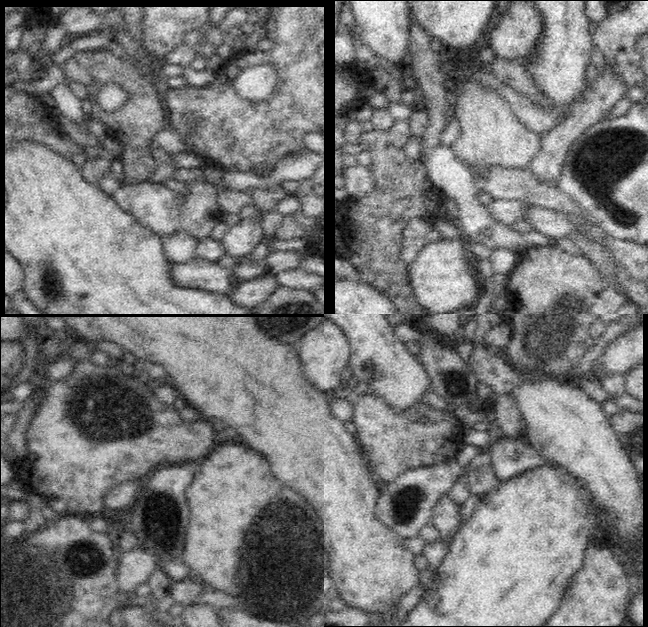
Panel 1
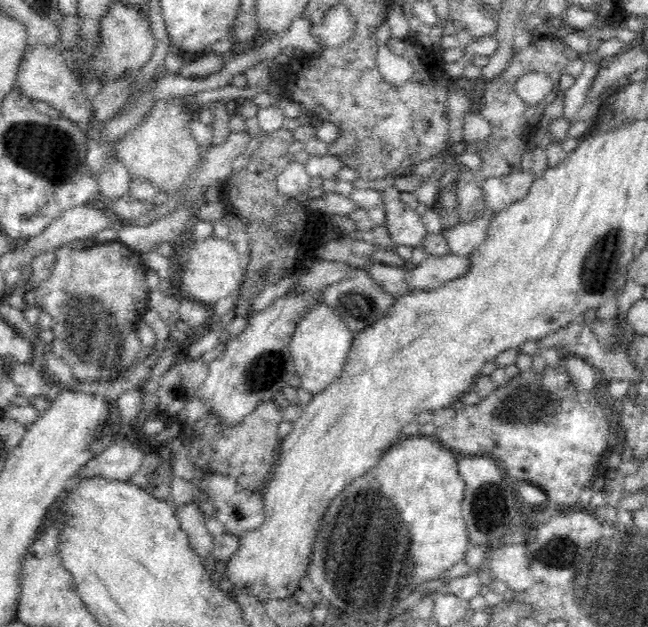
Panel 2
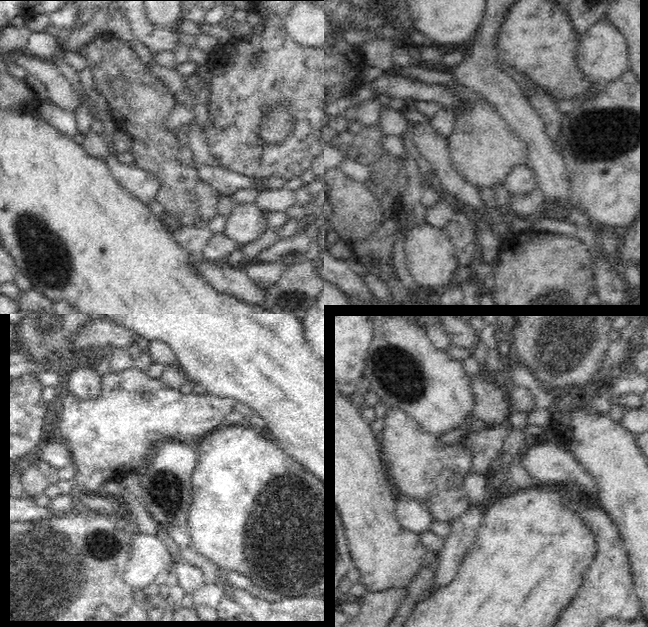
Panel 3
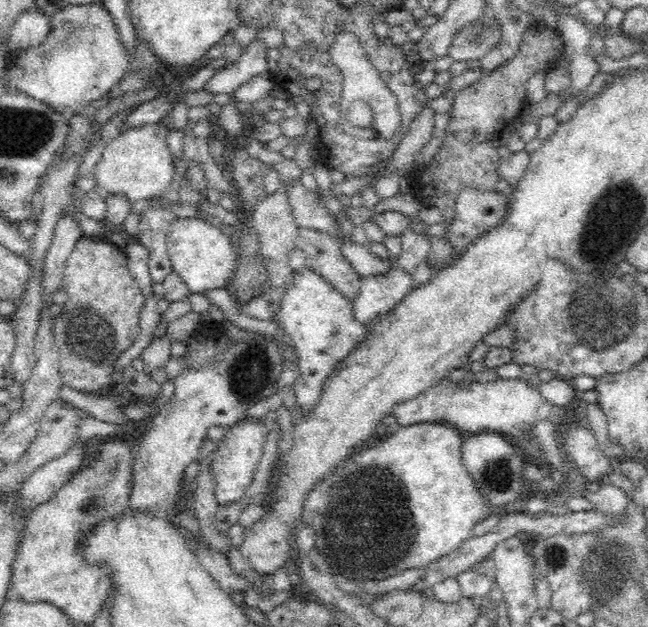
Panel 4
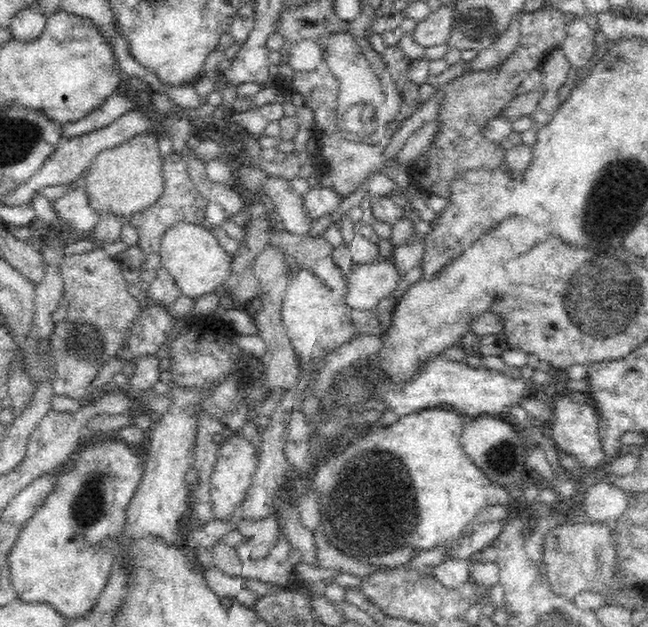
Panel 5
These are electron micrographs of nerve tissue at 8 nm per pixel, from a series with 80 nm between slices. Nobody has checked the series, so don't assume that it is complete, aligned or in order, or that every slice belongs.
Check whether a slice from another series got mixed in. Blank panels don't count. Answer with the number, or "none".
none

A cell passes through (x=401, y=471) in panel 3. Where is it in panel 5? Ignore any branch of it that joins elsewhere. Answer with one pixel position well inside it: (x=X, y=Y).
(x=237, y=462)

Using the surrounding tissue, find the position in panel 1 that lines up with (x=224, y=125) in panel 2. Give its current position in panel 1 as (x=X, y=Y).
(x=433, y=125)

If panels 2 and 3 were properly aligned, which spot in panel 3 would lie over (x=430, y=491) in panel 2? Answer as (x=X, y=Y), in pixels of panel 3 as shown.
(x=227, y=484)

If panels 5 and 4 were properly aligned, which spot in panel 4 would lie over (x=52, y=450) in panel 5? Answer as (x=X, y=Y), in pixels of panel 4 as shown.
(x=54, y=441)

